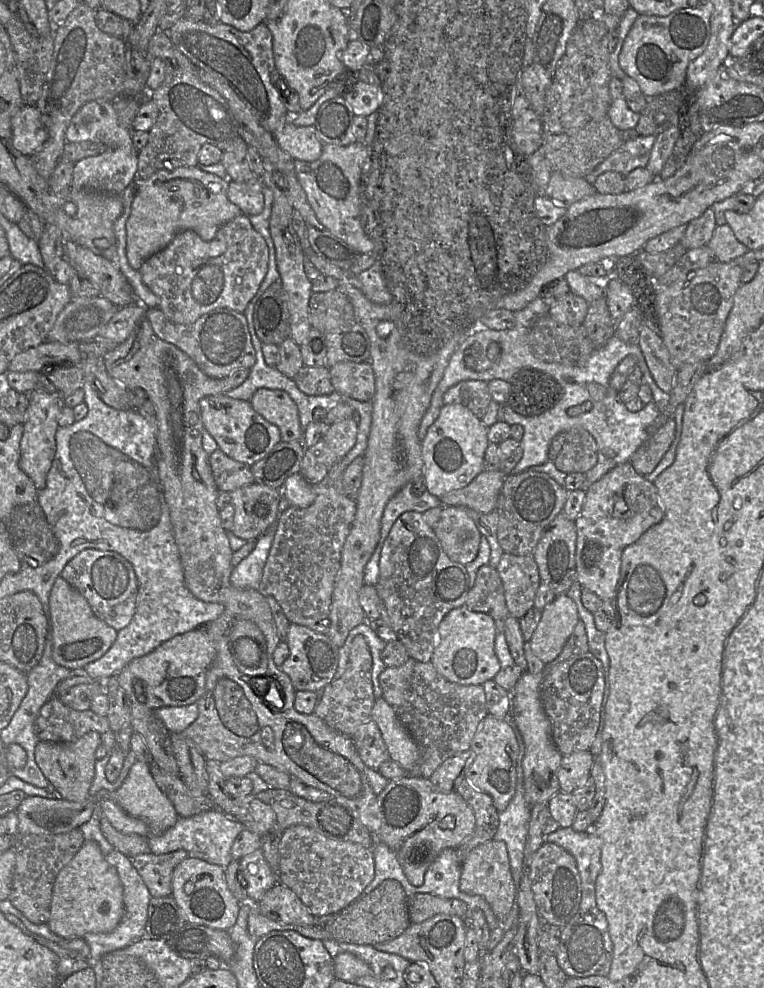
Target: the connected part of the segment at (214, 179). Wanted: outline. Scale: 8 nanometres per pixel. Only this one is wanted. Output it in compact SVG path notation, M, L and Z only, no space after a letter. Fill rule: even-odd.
M198 166L160 168L145 180L136 180L136 191L126 222L126 258L139 270L152 255L165 248L177 233L192 230L204 241L211 241L220 227L242 211L227 197L230 180L206 173Z

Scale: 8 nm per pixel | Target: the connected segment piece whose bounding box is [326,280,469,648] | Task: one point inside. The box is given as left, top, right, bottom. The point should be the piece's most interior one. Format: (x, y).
(404, 382)

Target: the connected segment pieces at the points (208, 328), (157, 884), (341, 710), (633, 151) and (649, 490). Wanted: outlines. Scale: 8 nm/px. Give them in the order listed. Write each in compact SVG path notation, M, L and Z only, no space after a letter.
M159 308L148 309L146 318L155 335L173 344L188 355L207 376L222 379L238 369L250 369L256 362L247 319L244 313L228 308L217 308L192 324L176 324L169 321Z
M180 849L166 854L141 854L133 858L132 863L150 895L160 898L171 896L173 871L187 857L188 853Z
M356 635L351 643L345 672L319 693L314 714L334 730L352 737L362 724L371 720L375 700L372 683L372 656L365 638L362 635Z
M655 135L639 136L624 143L619 149L610 154L604 161L597 165L592 172L584 177L584 179L591 185L595 182L596 178L607 171L618 172L624 177L632 170L638 167L646 167L650 153L655 142Z
M631 462L621 463L587 488L583 508L575 519L577 530L576 571L577 582L583 589L596 594L603 602L612 602L618 592L623 550L634 544L649 528L664 517L664 508L653 482L637 473Z

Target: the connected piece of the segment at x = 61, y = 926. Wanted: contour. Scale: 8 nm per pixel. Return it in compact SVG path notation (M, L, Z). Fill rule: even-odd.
M84 840L81 848L58 873L50 906L50 916L47 922L50 930L63 938L83 939L91 933L110 933L116 929L124 915L123 885L116 868L111 865L102 853L99 845L92 840Z

